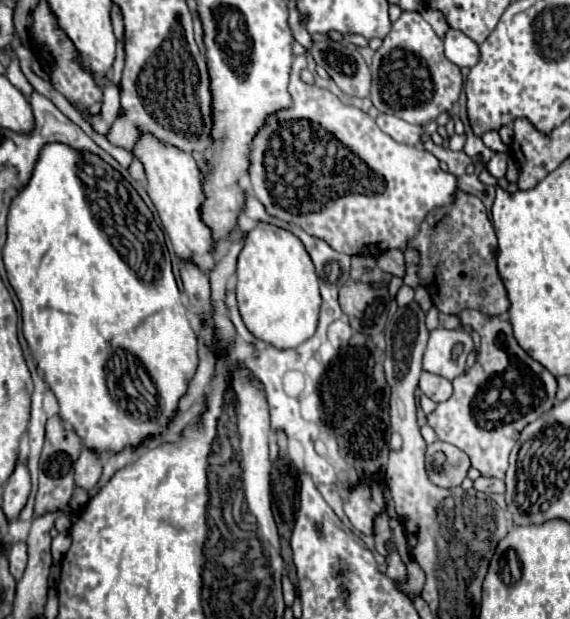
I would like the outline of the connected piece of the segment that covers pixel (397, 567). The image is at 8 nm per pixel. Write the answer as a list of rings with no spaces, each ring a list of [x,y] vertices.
[[[394,561],[394,563],[388,565],[386,575],[392,577],[392,579],[396,579],[396,581],[404,581],[406,579],[406,567],[400,561]]]

